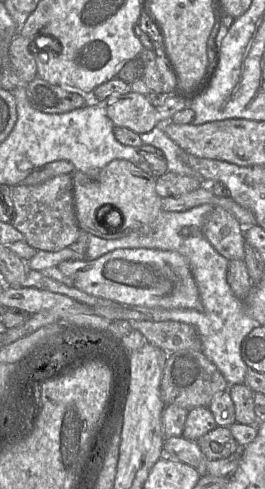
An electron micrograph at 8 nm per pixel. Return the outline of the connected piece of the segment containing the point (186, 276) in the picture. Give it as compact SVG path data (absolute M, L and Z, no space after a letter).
M149 248L116 249L92 261L66 260L57 267L73 281L73 286L92 296L128 306L202 310L190 265L182 254L175 251Z

